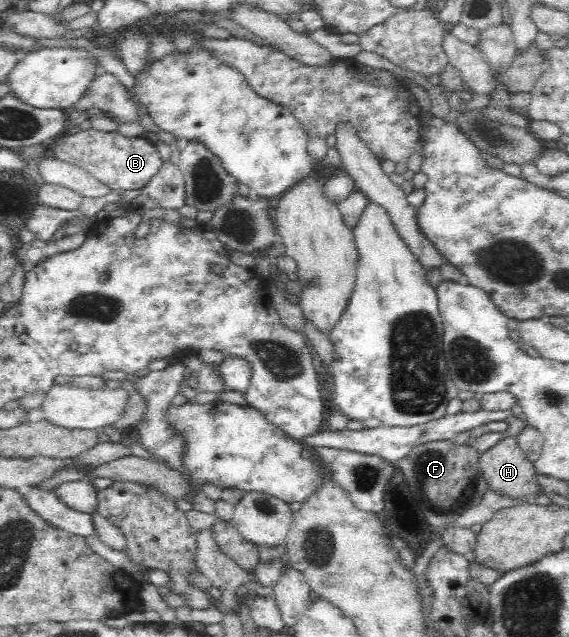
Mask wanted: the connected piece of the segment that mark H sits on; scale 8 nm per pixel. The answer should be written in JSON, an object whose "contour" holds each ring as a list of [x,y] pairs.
{"contour":[[[507,435],[496,446],[479,455],[479,472],[486,482],[487,489],[497,496],[504,496],[521,503],[535,503],[542,492],[535,482],[535,465],[529,462],[516,444],[516,437]]]}

